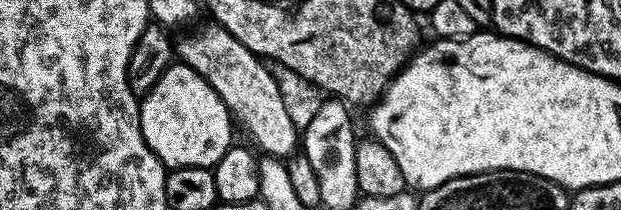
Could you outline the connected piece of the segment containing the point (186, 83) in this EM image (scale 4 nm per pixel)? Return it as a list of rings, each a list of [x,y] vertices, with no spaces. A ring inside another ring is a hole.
[[[182,62],[169,65],[165,74],[157,78],[157,86],[139,100],[139,121],[149,150],[153,150],[168,170],[183,167],[214,169],[215,163],[233,144],[233,117],[225,102],[221,102],[217,90],[213,90],[197,70]]]

